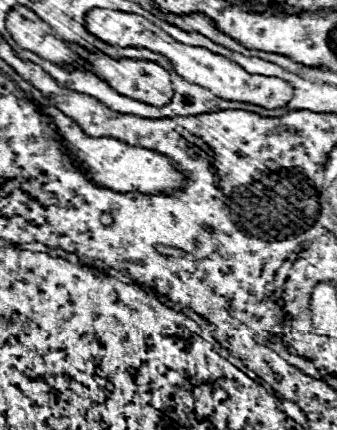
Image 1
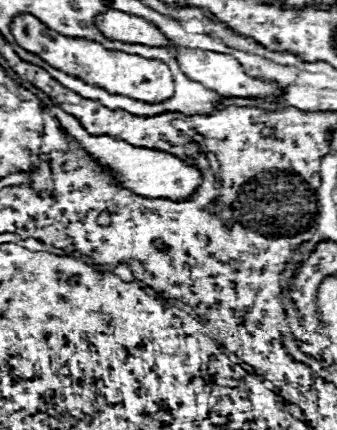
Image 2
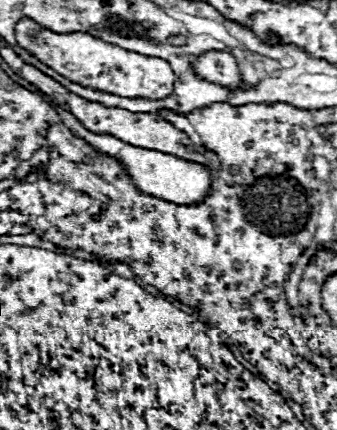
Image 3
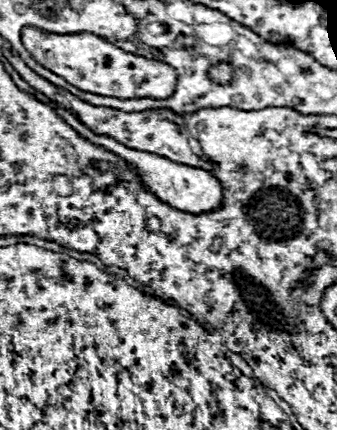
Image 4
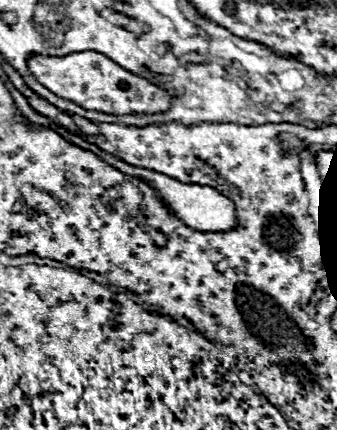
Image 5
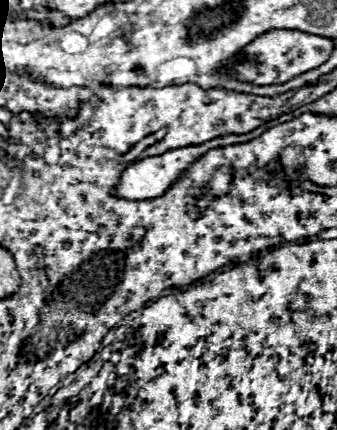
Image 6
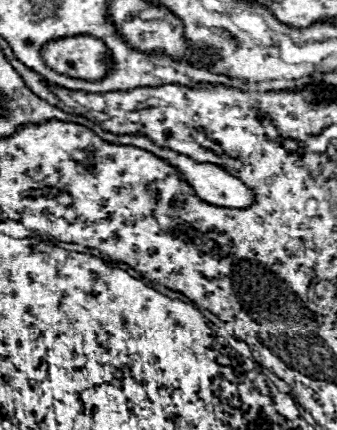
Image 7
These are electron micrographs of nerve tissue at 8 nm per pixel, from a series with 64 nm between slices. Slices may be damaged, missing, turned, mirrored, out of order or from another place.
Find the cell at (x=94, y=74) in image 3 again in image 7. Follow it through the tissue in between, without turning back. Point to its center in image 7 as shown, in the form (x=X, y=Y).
(x=85, y=58)

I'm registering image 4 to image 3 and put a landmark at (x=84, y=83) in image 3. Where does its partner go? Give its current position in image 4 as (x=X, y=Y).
(x=87, y=86)

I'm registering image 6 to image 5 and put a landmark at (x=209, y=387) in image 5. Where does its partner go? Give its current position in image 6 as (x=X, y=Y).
(x=144, y=355)

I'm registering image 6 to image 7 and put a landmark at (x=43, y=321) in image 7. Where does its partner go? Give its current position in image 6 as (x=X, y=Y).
(x=308, y=320)

